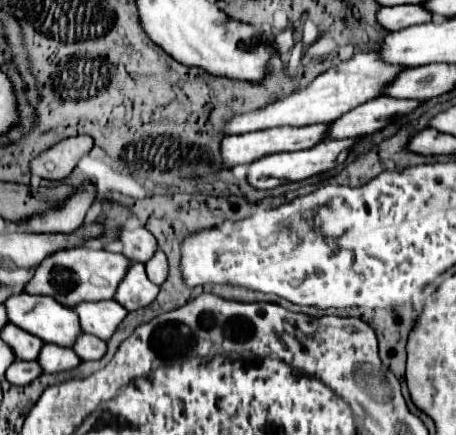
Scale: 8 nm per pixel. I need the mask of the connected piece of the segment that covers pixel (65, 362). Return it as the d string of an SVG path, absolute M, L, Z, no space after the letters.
M47 343L45 349L41 349L39 363L45 373L59 373L59 371L75 369L81 363L81 357L77 357L77 353L73 349Z

